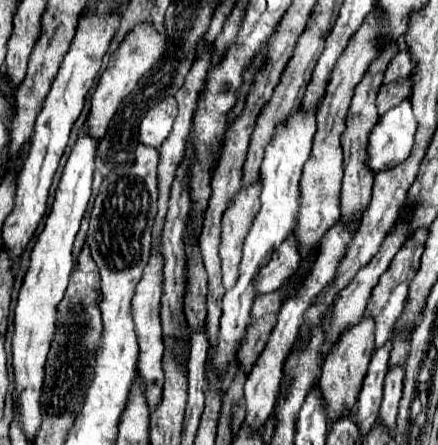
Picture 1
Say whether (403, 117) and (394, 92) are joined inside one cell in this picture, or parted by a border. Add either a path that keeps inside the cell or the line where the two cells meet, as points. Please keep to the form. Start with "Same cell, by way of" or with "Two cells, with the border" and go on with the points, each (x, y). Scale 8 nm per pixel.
Two cells, with the border (379, 116), (383, 116), (388, 110), (390, 110), (390, 108), (396, 107), (400, 102), (402, 102), (402, 100), (411, 97)

